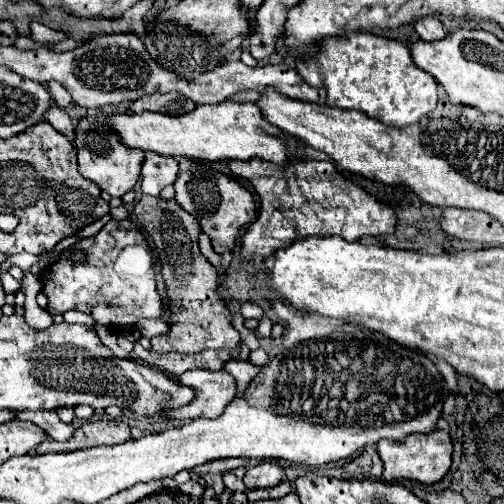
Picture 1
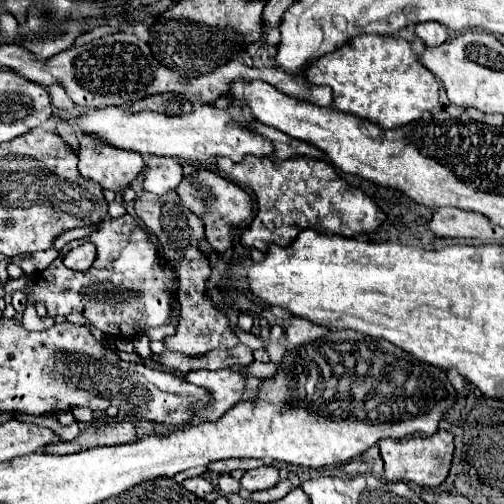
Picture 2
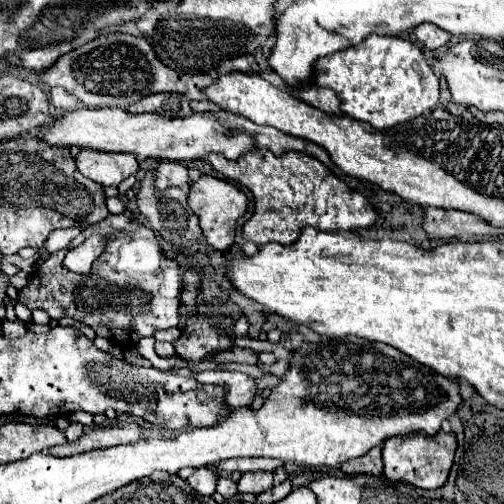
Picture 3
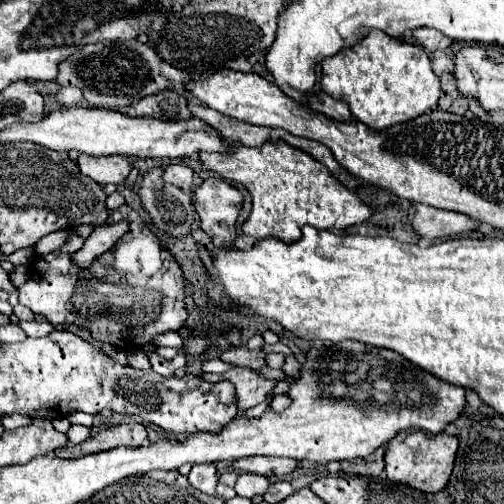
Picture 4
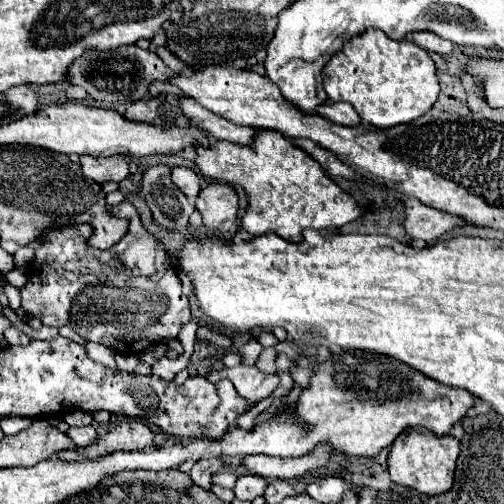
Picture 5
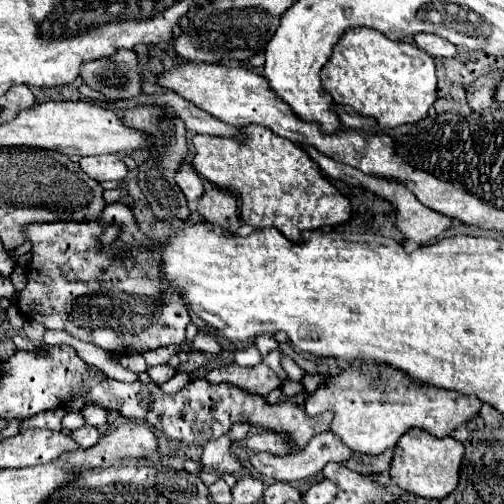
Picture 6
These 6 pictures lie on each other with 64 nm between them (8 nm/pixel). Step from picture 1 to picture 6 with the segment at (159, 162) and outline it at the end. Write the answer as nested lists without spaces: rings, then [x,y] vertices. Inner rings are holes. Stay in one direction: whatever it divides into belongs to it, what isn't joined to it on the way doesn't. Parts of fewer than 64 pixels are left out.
[[[178,170],[176,182],[178,182],[178,186],[180,186],[182,192],[184,192],[184,196],[186,196],[190,202],[192,202],[192,200],[198,200],[198,198],[204,194],[204,182],[202,182],[202,178],[200,178],[196,172]]]

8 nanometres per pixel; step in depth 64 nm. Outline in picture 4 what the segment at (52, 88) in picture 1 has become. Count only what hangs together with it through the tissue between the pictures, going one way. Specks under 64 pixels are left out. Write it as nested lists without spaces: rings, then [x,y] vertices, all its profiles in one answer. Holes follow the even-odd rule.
[[[62,88],[58,92],[58,102],[64,106],[74,106],[74,104],[82,102],[82,94],[78,88]]]

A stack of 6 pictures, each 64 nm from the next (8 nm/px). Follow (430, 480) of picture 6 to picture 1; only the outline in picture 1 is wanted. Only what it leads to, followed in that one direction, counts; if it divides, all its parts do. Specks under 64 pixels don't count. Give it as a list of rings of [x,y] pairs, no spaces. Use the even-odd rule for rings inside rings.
[[[434,430],[430,434],[410,434],[402,442],[380,440],[378,442],[378,454],[384,462],[382,478],[386,482],[406,478],[406,480],[418,480],[422,484],[436,484],[446,476],[446,472],[450,468],[452,440],[450,440],[450,434],[446,430]]]

